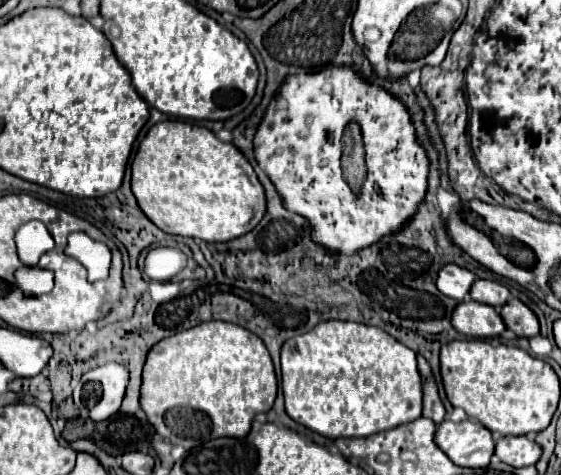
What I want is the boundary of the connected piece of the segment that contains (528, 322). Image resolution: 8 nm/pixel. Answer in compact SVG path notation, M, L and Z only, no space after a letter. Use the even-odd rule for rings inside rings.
M511 299L503 305L501 315L509 331L519 337L535 337L539 335L539 319L537 315L519 299Z

